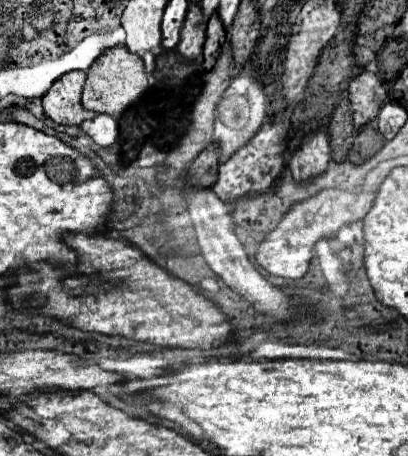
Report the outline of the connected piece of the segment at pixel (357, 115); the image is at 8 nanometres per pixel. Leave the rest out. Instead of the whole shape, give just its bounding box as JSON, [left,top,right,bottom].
[349,71,387,129]

